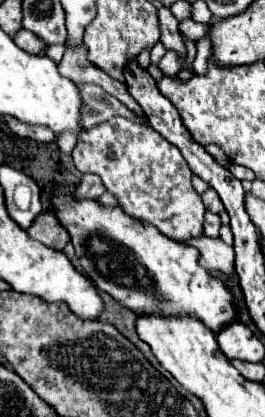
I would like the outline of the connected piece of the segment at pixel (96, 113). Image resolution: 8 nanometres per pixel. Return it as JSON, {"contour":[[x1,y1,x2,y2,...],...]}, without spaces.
{"contour":[[86,83,86,85,80,85,80,89,82,89,82,99,84,99,82,125,86,129,96,127,98,123,104,123,112,117,124,117,134,123,148,125,146,115,132,115,132,111,124,103,120,103,116,97,106,93,102,87]]}

